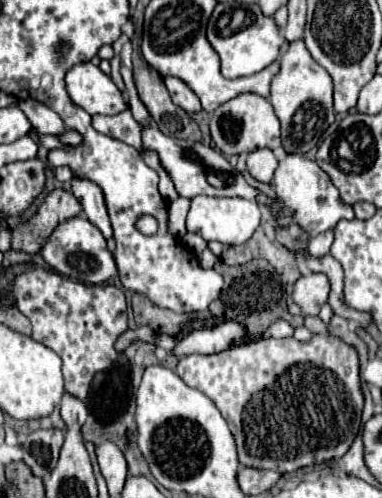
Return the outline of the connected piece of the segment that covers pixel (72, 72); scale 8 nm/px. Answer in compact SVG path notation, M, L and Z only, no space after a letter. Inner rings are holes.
M91 61L73 65L65 73L65 89L71 101L89 115L115 115L125 105L125 99L111 77Z

